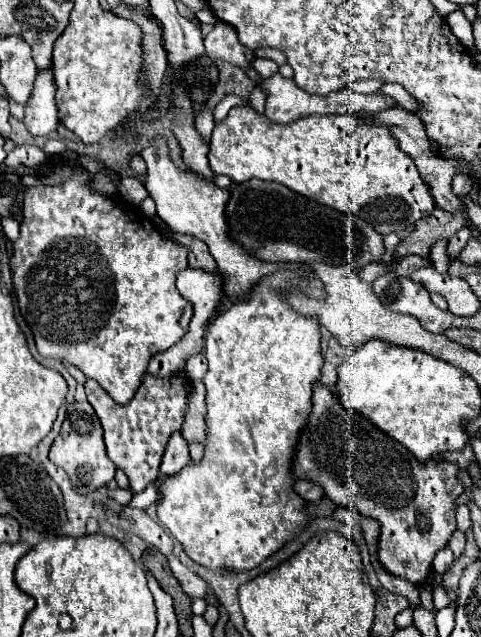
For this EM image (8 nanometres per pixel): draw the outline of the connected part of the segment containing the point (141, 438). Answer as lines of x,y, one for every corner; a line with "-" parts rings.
146,372
140,388
128,404
116,404
96,380
86,380
84,388
88,402
100,418
104,430
104,444
108,448
110,460
116,462
116,468
128,476
132,492
144,490
158,476
160,460
170,436
174,432
180,432
182,428
182,422
188,412
188,400
192,394
190,382
184,376
176,374
160,378

